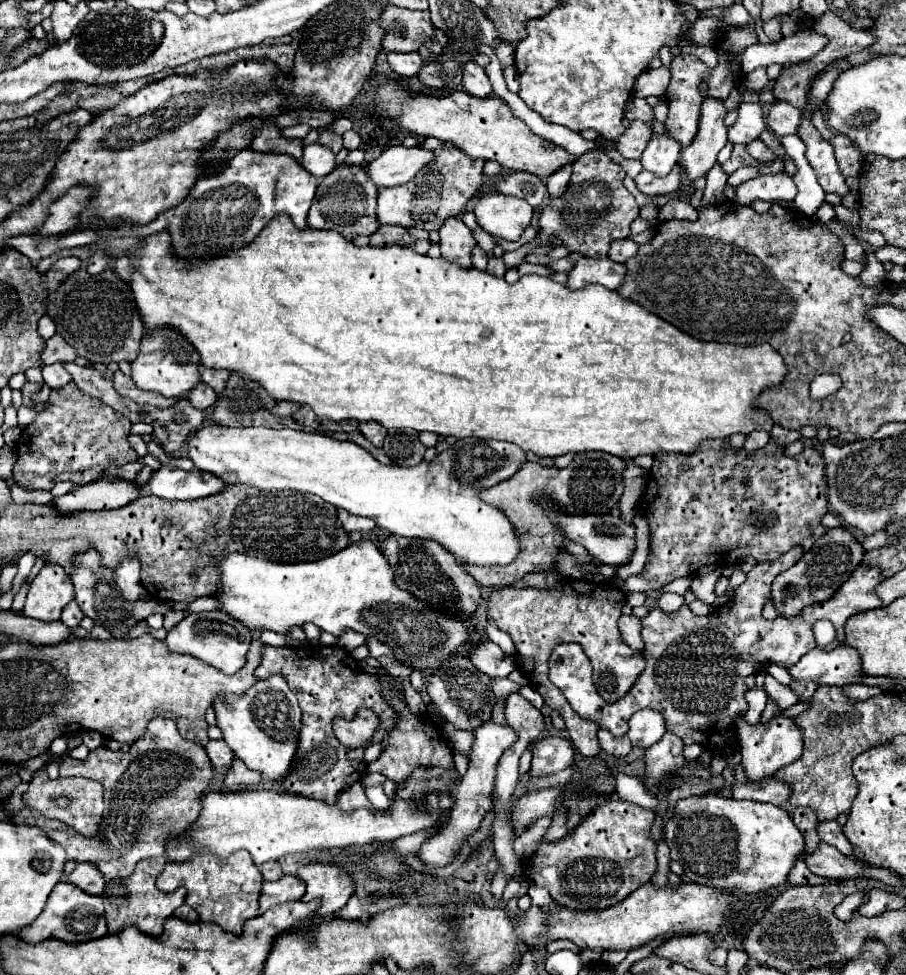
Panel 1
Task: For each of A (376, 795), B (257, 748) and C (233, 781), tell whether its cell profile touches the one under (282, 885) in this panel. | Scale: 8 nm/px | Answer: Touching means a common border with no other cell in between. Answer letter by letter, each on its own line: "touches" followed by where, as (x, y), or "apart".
A: apart
B: apart
C: apart

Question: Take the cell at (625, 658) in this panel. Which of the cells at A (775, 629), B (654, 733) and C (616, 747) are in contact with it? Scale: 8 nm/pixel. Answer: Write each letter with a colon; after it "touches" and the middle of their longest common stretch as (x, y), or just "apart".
A: touches (592, 681)
B: apart
C: touches (598, 740)

